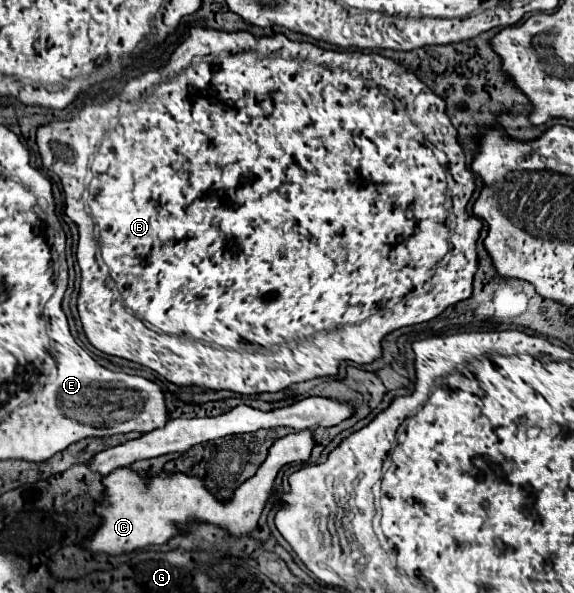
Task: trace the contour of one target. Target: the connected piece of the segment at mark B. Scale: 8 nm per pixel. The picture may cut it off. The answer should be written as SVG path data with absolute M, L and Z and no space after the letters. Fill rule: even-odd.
M193 27L191 35L173 51L167 67L147 71L131 79L119 95L105 103L87 103L69 121L54 120L47 125L39 125L37 145L43 165L59 175L65 193L63 211L79 229L75 257L81 267L81 289L77 297L77 309L89 343L105 355L149 367L179 387L233 391L237 395L261 395L277 393L295 383L317 377L335 377L339 373L341 361L369 365L379 359L383 355L381 343L391 331L405 325L431 321L439 317L449 305L471 297L473 275L477 271L477 239L481 221L471 217L465 207L475 191L475 173L467 169L465 151L459 145L457 129L445 113L445 101L437 97L409 69L379 53L321 49L307 41L289 41L283 33L255 37L247 31L227 33L207 27ZM433 149L443 149L451 161L451 183L447 183L447 169L439 163ZM411 291L419 291L419 295L407 297L407 303L391 303L401 295L409 295ZM257 345L265 347L265 353L253 351Z

